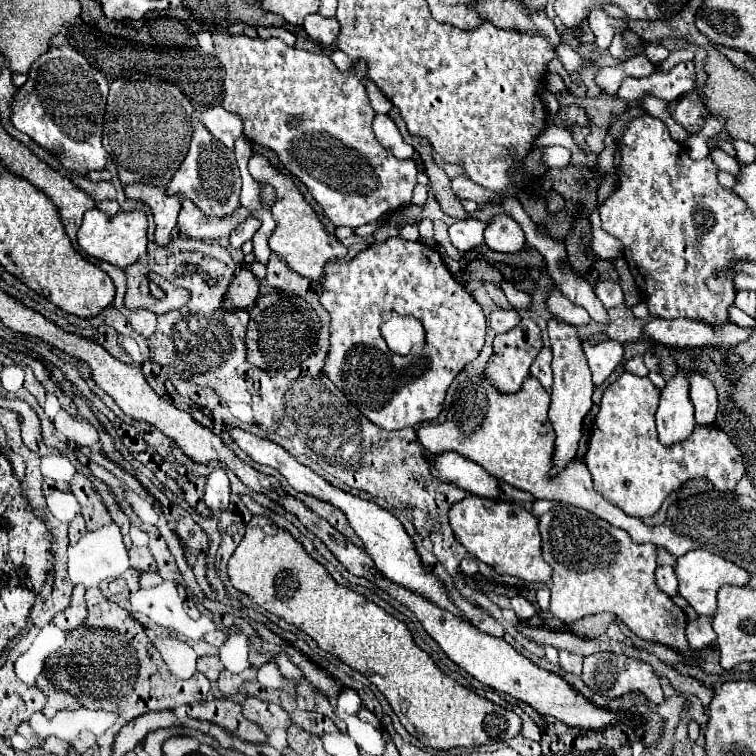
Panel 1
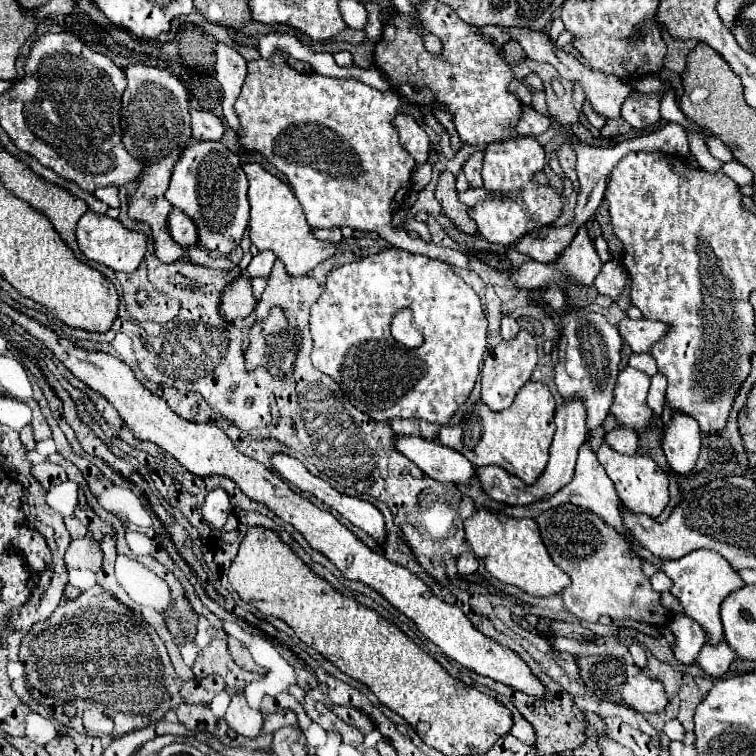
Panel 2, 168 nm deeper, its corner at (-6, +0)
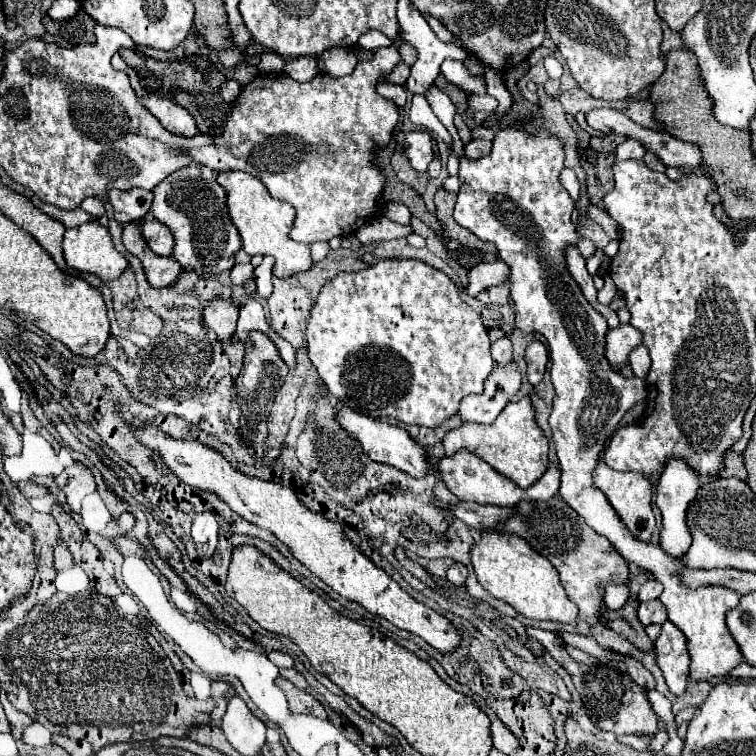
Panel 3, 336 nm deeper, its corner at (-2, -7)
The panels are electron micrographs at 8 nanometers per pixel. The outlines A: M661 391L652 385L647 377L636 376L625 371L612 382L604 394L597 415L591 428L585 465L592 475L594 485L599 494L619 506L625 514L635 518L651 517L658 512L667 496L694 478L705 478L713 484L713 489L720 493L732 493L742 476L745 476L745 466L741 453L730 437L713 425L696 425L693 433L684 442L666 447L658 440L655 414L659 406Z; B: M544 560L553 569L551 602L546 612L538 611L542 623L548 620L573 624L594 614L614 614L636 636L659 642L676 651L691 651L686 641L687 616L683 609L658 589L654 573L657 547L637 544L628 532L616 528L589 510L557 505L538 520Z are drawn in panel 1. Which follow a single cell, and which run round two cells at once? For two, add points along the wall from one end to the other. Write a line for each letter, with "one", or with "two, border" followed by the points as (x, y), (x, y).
A: one
B: one

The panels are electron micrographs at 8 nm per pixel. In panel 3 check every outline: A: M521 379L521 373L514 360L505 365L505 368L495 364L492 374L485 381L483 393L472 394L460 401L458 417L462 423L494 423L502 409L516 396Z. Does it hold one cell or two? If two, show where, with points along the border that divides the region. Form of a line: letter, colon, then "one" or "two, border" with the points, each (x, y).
A: one

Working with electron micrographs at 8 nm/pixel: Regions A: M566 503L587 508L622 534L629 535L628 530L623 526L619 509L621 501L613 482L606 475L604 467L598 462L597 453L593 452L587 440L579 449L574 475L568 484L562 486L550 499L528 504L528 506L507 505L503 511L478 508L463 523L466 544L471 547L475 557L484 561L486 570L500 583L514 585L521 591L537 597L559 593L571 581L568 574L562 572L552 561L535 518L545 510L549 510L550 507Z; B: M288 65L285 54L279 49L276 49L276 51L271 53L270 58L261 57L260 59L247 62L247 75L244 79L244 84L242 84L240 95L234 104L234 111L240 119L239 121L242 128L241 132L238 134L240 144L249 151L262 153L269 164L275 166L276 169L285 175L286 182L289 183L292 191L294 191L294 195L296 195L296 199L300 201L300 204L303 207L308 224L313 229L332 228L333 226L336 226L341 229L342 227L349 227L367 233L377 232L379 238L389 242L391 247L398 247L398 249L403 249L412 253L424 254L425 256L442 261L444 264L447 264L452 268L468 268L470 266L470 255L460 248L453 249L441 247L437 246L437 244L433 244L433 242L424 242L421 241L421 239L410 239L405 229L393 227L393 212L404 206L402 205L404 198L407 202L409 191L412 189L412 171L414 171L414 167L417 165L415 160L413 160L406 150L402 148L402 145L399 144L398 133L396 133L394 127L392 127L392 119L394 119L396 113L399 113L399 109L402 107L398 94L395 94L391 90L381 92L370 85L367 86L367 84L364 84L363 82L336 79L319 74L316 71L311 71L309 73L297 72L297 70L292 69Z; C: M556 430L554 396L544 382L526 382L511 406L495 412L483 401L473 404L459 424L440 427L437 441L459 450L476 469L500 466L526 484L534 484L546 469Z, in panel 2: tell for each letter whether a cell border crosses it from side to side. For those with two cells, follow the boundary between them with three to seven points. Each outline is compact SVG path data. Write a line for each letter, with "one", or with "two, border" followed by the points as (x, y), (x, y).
A: two, border (502, 512), (514, 517), (524, 516), (534, 519)
B: one
C: one

